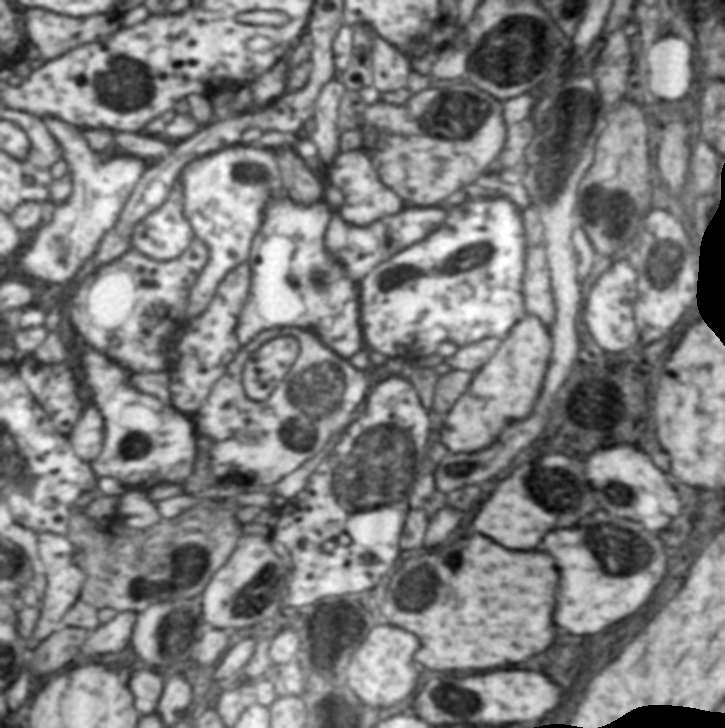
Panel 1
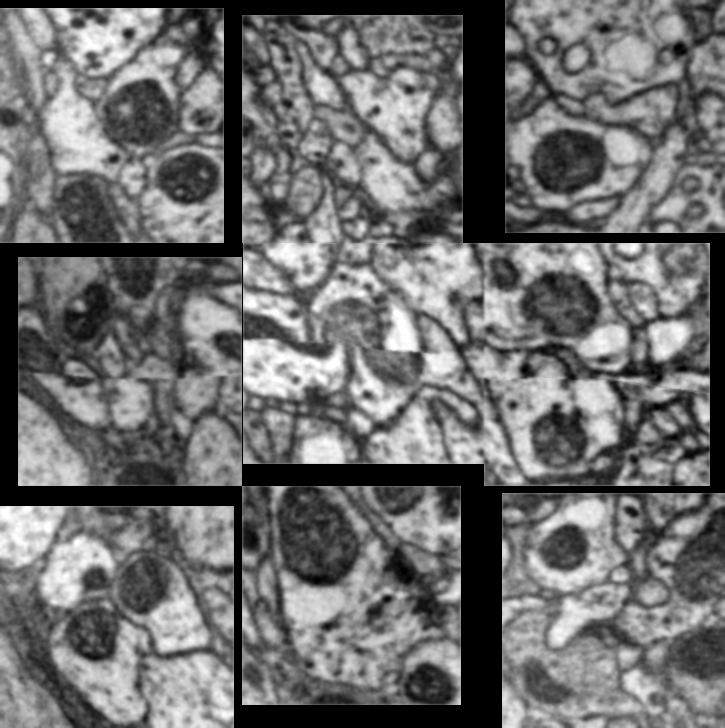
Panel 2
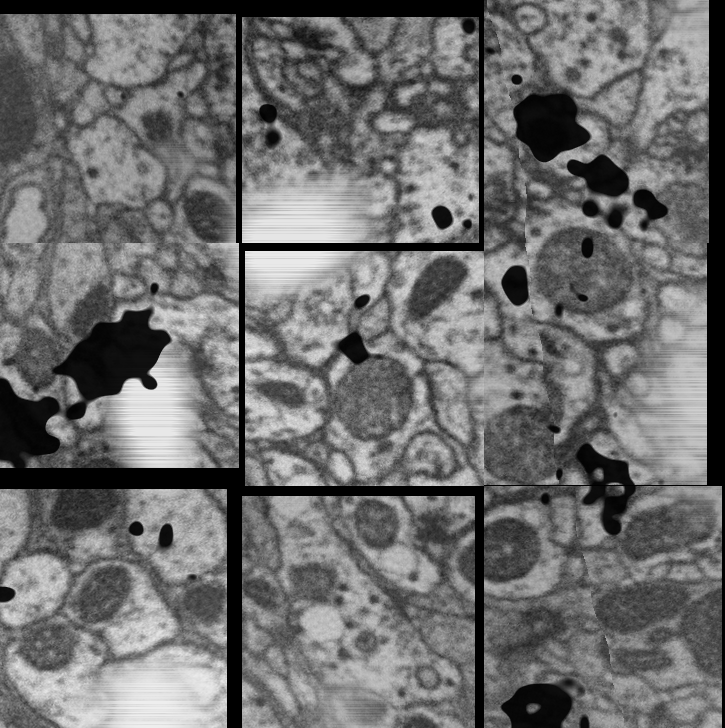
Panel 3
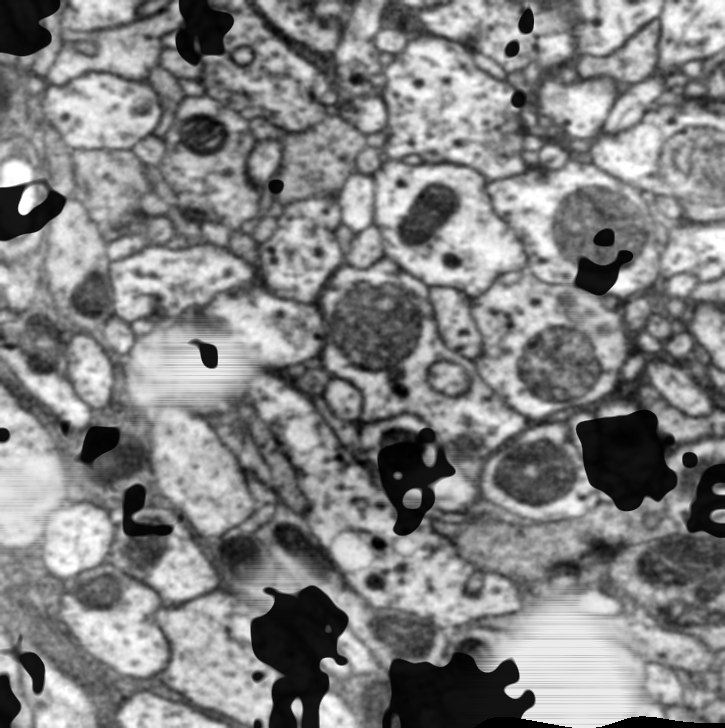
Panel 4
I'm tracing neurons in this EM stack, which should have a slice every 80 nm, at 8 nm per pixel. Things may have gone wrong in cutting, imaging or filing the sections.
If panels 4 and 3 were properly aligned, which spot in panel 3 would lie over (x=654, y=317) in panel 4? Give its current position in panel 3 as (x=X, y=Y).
(x=629, y=369)

